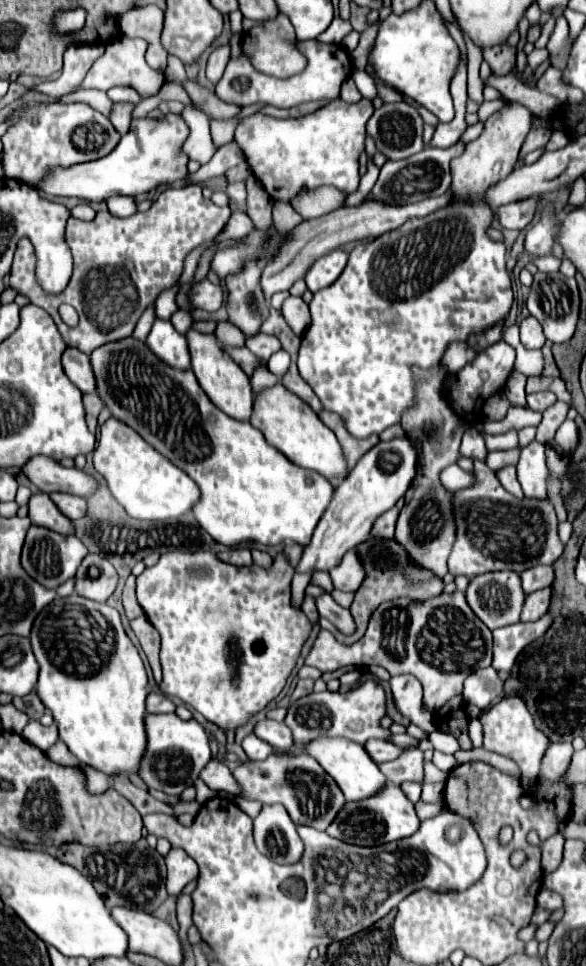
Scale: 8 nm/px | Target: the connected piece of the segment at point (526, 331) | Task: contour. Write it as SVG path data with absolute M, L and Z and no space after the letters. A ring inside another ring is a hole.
M532 316L524 318L518 326L520 326L520 340L526 348L542 348L544 346L546 338L542 334L542 326Z

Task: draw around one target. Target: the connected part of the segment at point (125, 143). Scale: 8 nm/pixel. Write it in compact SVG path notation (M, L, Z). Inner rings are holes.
M166 114L164 118L134 118L130 124L130 130L122 136L122 140L118 142L114 152L110 152L108 156L104 156L96 162L76 164L72 168L54 168L46 176L46 180L42 180L38 190L44 190L46 194L56 194L56 196L78 196L88 202L102 202L114 194L122 194L122 196L146 194L160 184L172 184L186 176L188 156L182 152L182 144L186 138L188 138L188 126L180 114Z

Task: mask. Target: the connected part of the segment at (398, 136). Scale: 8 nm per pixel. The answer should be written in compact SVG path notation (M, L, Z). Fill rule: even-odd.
M406 102L384 104L366 124L378 152L388 160L404 160L424 148L424 120L418 110Z

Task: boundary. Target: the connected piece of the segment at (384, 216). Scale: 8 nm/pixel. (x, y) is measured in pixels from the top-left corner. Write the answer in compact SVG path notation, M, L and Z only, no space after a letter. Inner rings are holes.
M446 192L444 196L432 198L432 200L424 200L420 204L406 204L406 206L388 206L388 204L380 204L374 200L366 200L358 206L342 206L326 216L314 218L314 220L306 220L300 226L296 226L290 234L286 244L280 248L278 256L274 260L270 260L264 266L262 272L262 288L264 294L270 298L274 292L282 292L282 290L290 290L290 286L296 280L302 280L306 276L306 272L310 270L310 266L326 256L328 252L354 242L354 240L366 240L366 238L376 238L384 232L390 232L394 228L398 228L400 224L404 224L408 218L412 216L426 216L430 212L434 212L436 208L442 208L444 204L450 202L450 192Z

